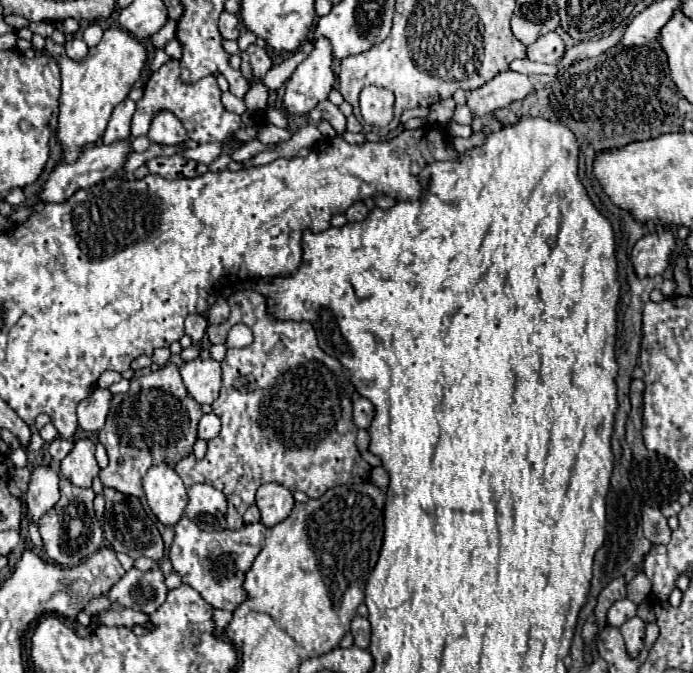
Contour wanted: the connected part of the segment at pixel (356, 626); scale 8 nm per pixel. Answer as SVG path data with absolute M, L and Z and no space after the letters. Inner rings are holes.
M353 617L351 621L351 635L353 635L353 643L361 649L369 647L369 639L371 639L371 625L365 617Z

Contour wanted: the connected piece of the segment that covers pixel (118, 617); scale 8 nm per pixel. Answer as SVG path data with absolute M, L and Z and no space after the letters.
M123 609L123 611L105 611L105 613L97 613L99 617L99 625L123 625L123 627L133 627L133 625L145 625L147 623L147 615L141 611L133 611L133 609Z

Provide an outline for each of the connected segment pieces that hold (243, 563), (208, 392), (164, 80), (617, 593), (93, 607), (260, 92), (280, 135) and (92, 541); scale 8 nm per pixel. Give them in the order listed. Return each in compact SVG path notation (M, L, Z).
M181 517L175 525L175 539L169 551L173 569L181 575L185 583L201 593L201 597L217 609L235 611L243 601L247 601L247 591L243 587L245 575L253 565L253 559L265 545L265 525L247 523L239 531L201 531L193 521Z
M193 359L181 365L181 377L197 403L213 403L221 389L221 365L215 359Z
M171 59L165 65L161 65L159 71L155 71L147 85L145 85L145 93L143 97L137 101L137 111L133 115L131 121L131 135L139 137L139 135L147 135L149 123L153 113L157 111L171 111L185 127L185 131L189 133L191 139L195 139L197 143L209 143L209 141L219 141L223 145L227 145L233 139L233 133L241 127L241 117L227 111L221 105L221 89L217 87L217 81L213 75L199 79L195 85L183 85L179 79L179 61Z
M613 579L599 595L597 599L597 607L595 607L595 619L597 619L597 627L603 629L605 627L605 619L607 619L607 611L609 607L617 601L627 597L627 589L625 589L625 581L623 579Z
M99 595L99 597L95 597L95 599L85 607L85 613L93 615L93 613L103 611L103 609L109 609L109 607L111 607L111 601L109 601L105 595Z
M257 81L251 85L251 89L247 91L247 95L243 97L245 105L247 105L247 111L263 111L267 107L267 87Z
M265 123L263 127L259 127L259 135L257 139L263 143L263 145L271 145L271 143L281 143L281 141L287 141L291 139L291 131L289 129L279 129L271 123Z
M61 477L61 499L57 505L41 517L39 533L47 551L47 557L61 567L75 567L91 557L103 545L103 529L93 513L95 493L91 489L81 489L71 485L65 477Z

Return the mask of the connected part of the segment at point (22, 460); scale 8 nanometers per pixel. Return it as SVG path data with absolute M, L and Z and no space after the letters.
M19 447L15 450L8 448L6 455L11 458L13 464L17 468L22 468L27 465L26 450Z

